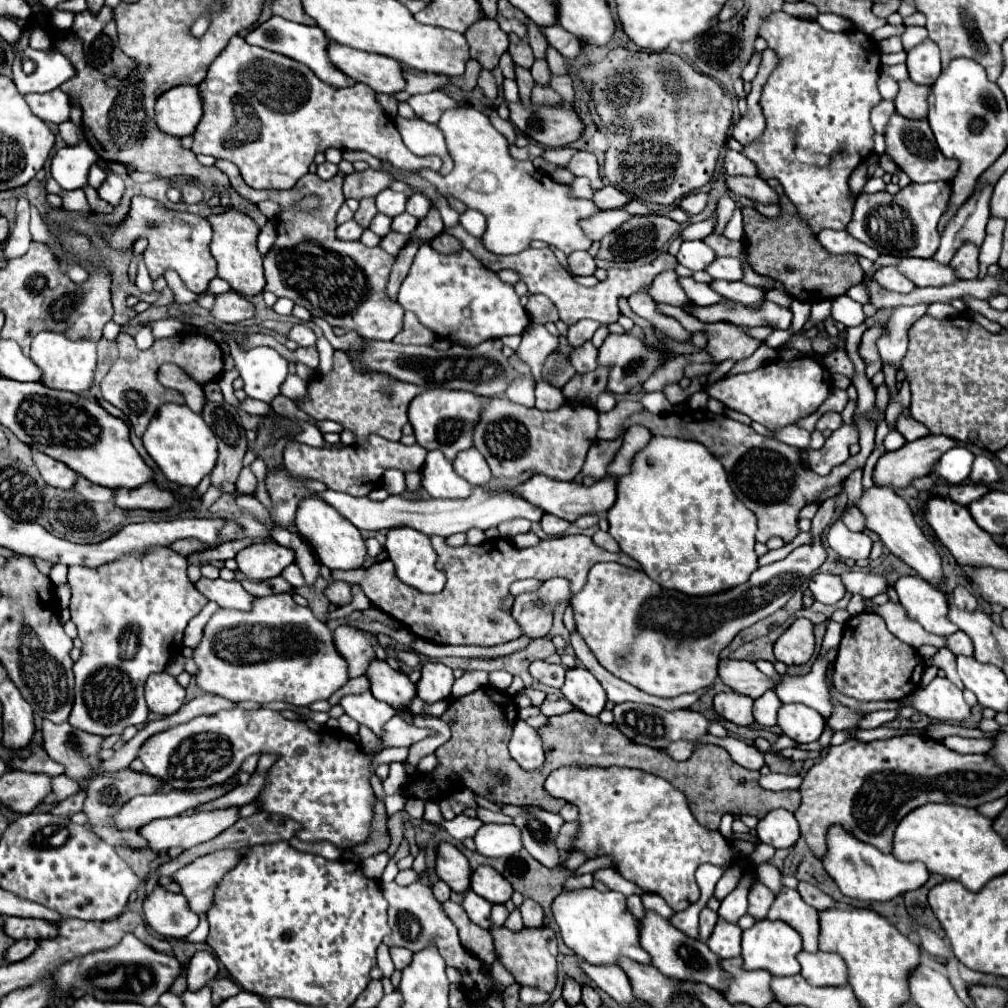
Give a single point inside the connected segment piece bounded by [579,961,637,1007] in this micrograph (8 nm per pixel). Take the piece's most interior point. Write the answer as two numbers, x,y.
609,978

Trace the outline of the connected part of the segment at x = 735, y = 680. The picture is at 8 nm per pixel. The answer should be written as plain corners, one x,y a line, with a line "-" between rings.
725,661
719,665
719,679
733,691
759,699
765,691
775,689
777,681
763,675
751,661

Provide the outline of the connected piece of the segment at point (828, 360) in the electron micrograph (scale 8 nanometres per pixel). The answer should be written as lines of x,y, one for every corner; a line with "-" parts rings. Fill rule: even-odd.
837,349
835,355
827,355
823,357
823,365
831,371
831,373
841,373
841,375
847,375
847,377
853,377
855,371
853,371
853,363
849,361
847,353
843,349

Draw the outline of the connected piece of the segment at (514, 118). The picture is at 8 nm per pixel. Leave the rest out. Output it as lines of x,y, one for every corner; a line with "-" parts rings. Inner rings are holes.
509,103
509,111
511,123
543,147
571,145
583,133
583,123
567,105
523,107
521,103

